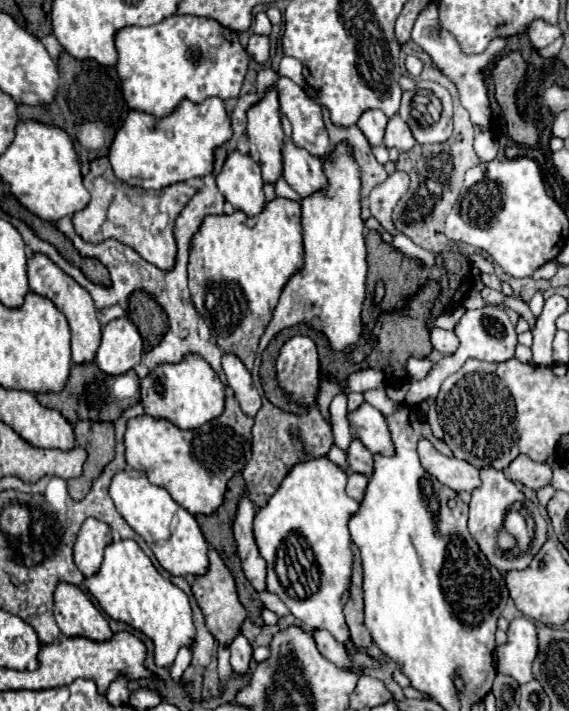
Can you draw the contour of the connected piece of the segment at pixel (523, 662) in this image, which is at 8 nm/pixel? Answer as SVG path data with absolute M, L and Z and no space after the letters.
M518 617L510 621L508 641L496 647L494 663L500 675L510 675L518 683L532 681L532 661L538 653L536 625L528 617Z

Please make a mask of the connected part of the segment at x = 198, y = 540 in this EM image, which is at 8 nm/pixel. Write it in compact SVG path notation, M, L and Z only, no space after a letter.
M120 471L110 485L110 497L124 521L148 543L158 563L176 577L198 577L208 571L208 547L196 519L182 509L166 489L156 487L140 471Z

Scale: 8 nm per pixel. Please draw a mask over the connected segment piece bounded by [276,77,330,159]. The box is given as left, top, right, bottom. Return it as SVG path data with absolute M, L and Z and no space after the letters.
M286 77L278 79L276 89L280 99L280 111L292 123L292 143L306 149L318 159L326 159L330 155L330 143L324 129L320 105L314 103L302 87Z

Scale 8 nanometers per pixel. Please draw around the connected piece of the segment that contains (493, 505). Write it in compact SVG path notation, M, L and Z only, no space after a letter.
M482 469L480 471L480 477L482 477L482 485L478 489L472 491L472 501L470 501L470 517L468 517L468 531L472 535L472 539L476 539L480 551L484 551L488 563L492 563L502 575L512 571L512 569L526 569L532 561L532 557L540 551L540 547L544 545L546 541L546 521L540 513L534 513L534 523L536 523L536 531L534 531L534 539L532 539L532 545L530 545L530 551L526 553L520 553L518 557L514 559L508 559L504 555L500 555L500 551L496 549L496 533L500 531L502 523L504 523L504 517L506 517L506 511L514 505L514 503L524 503L526 497L522 491L518 491L518 487L504 475L504 471L496 471L496 469Z

